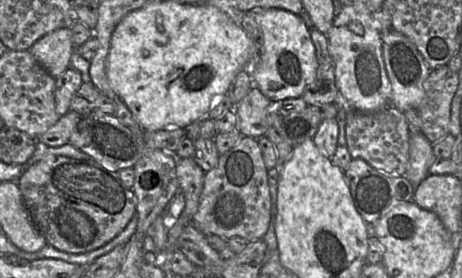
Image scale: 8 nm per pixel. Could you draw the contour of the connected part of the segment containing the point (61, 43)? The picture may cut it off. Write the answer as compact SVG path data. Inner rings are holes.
M69 28L43 36L30 48L35 60L55 79L70 67L74 44Z

